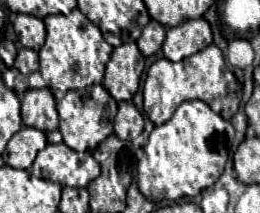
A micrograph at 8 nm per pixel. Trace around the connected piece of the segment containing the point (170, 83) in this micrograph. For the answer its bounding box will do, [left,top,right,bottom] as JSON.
[144,45,242,125]

